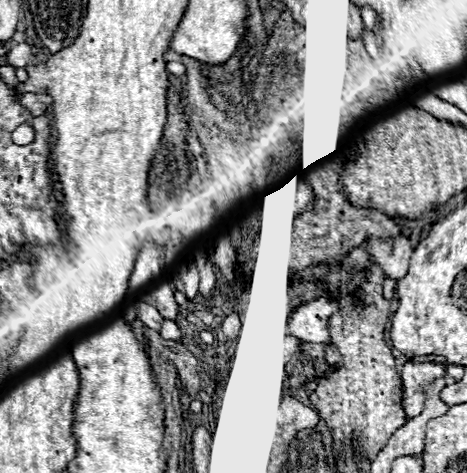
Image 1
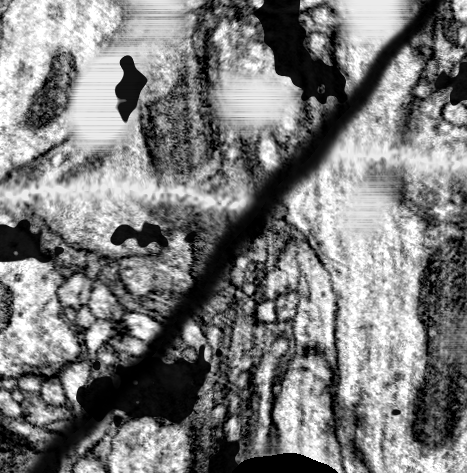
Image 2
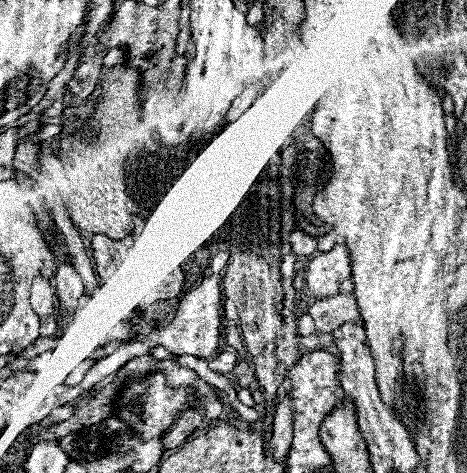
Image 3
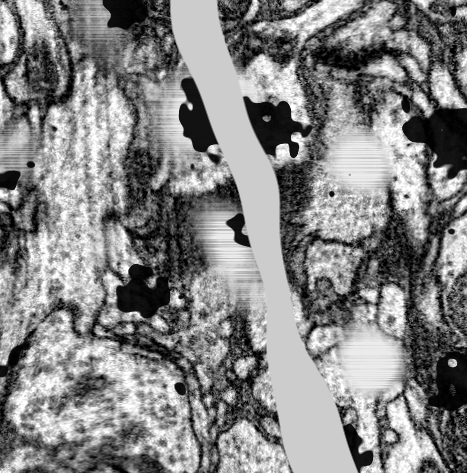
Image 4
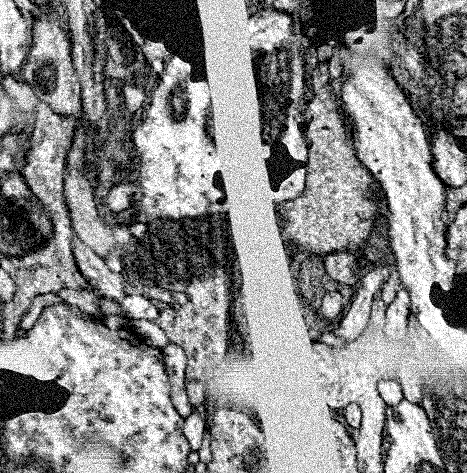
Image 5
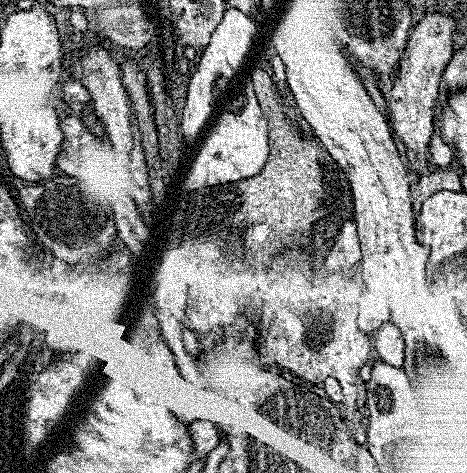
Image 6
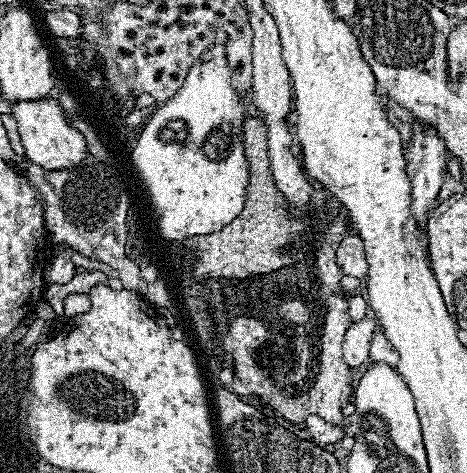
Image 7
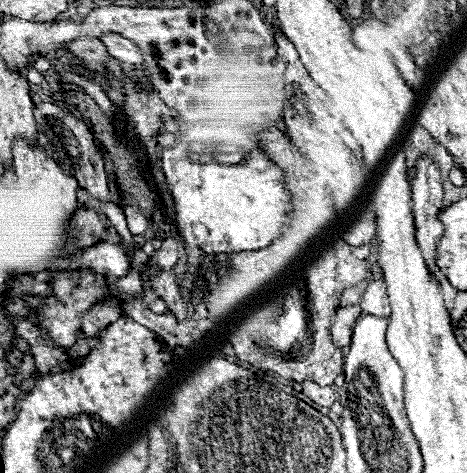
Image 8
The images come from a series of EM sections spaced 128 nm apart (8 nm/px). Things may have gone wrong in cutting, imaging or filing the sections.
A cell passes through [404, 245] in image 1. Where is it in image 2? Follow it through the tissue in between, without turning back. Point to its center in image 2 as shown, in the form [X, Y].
[72, 293]

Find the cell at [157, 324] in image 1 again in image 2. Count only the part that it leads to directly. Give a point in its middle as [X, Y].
[284, 306]

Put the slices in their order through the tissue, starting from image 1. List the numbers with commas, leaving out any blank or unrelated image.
1, 2, 3, 4, 5, 6, 7, 8

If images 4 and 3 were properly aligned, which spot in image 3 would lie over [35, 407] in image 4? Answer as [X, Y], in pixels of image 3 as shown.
[405, 418]

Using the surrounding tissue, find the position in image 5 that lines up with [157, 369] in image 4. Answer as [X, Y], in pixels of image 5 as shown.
[144, 366]

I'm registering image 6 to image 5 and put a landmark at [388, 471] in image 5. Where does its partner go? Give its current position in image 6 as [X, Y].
[373, 453]

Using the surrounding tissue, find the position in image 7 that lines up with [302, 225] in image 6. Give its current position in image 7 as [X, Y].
[291, 260]

